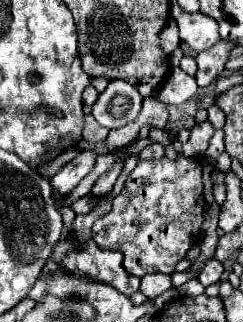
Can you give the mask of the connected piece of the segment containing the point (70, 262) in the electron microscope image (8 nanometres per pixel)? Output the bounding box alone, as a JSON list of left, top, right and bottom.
[53,236,140,296]

